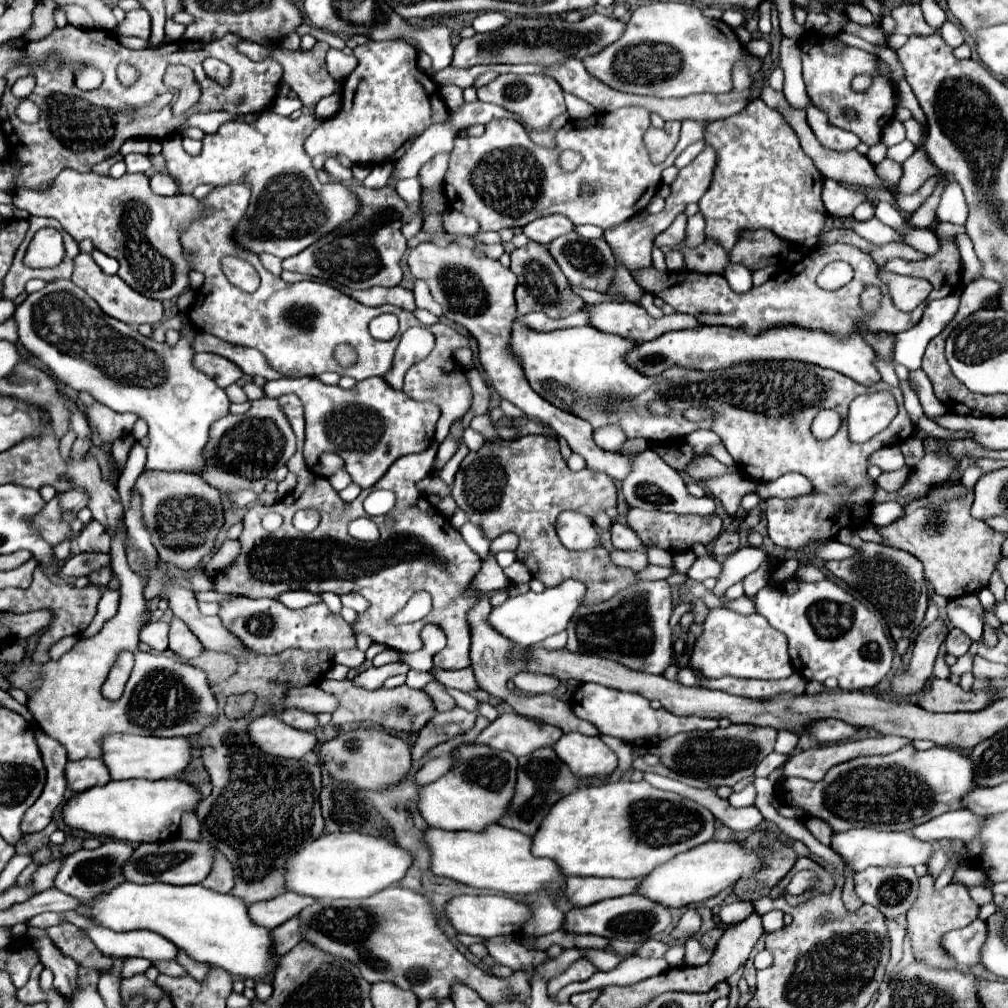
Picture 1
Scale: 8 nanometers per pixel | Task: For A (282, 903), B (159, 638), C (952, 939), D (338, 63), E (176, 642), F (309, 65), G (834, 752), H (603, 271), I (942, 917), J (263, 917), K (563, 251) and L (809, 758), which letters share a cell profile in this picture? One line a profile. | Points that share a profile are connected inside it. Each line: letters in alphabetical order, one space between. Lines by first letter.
A J
B
C
D
E
F
G L
H K
I

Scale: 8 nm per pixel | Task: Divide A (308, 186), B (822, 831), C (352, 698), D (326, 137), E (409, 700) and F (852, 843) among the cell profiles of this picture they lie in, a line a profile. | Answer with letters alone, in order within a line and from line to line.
A
B
C E
D
F

